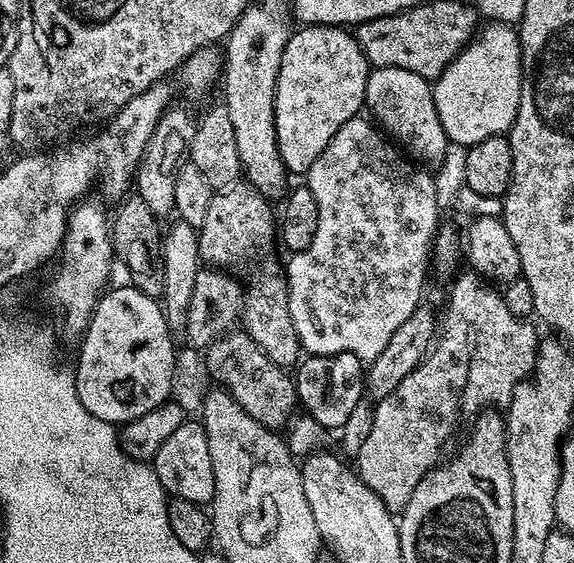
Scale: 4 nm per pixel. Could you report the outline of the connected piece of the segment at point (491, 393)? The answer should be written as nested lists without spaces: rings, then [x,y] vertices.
[[[467,272],[461,278],[453,277],[451,279],[452,287],[448,290],[448,307],[444,310],[444,320],[442,316],[442,329],[438,334],[438,341],[435,343],[434,349],[428,352],[424,360],[401,381],[396,388],[384,399],[375,403],[372,412],[372,427],[370,428],[370,436],[366,436],[366,444],[362,444],[359,454],[355,455],[354,462],[358,467],[360,479],[367,484],[375,494],[382,500],[382,504],[386,504],[386,508],[393,512],[399,512],[410,500],[410,492],[414,492],[414,488],[418,488],[418,484],[428,475],[428,471],[441,461],[440,453],[444,450],[444,445],[452,438],[452,433],[456,430],[456,421],[460,418],[460,393],[464,389],[472,390],[480,382],[480,390],[476,390],[472,394],[472,398],[476,402],[484,401],[484,404],[496,404],[492,402],[500,402],[506,404],[512,398],[512,390],[516,387],[517,382],[525,381],[536,369],[536,352],[538,349],[538,337],[536,338],[536,330],[531,325],[531,321],[523,318],[516,318],[514,312],[510,312],[510,308],[506,308],[506,300],[503,293],[491,281],[487,281],[475,272]]]

